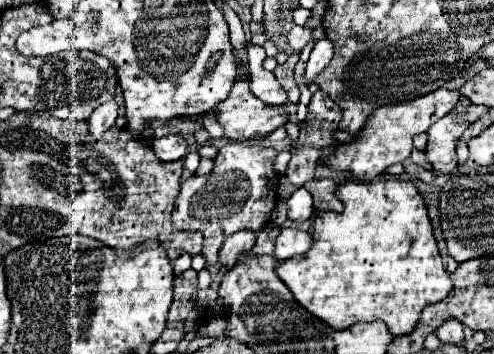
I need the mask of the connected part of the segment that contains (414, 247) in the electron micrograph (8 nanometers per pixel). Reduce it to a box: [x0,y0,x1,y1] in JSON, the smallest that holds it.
[275,180,453,336]

